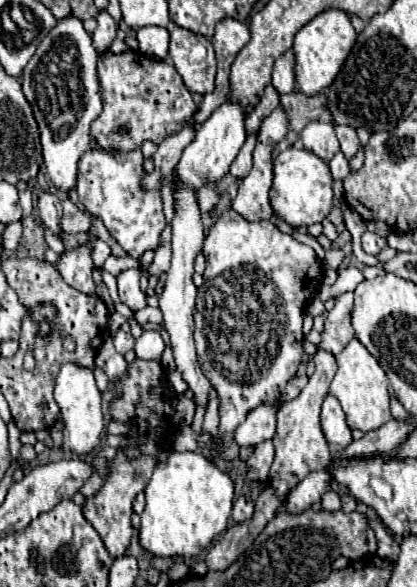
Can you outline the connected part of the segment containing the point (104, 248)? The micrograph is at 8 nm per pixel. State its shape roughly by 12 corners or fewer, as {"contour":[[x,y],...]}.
{"contour":[[90,237],[94,266],[102,268],[110,248],[99,238]]}

